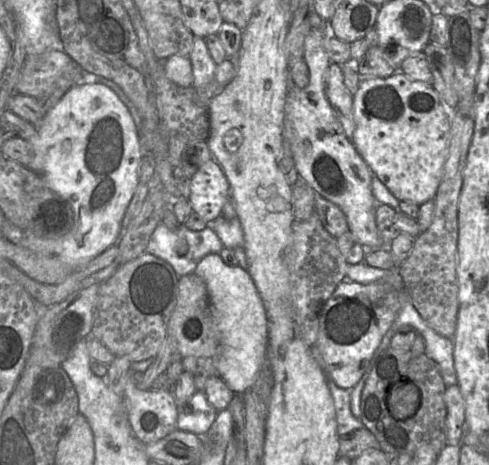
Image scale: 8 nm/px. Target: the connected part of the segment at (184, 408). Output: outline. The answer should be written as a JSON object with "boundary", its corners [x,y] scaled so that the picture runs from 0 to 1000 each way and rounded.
{"boundary":[[[401,841],[380,867],[364,867],[360,920],[403,938],[421,935],[444,892],[413,841]]]}

